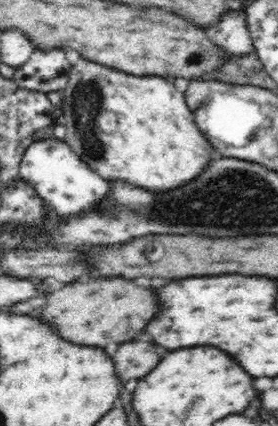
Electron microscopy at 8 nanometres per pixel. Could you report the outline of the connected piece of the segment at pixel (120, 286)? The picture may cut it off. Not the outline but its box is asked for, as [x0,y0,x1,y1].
[39,278,155,346]

